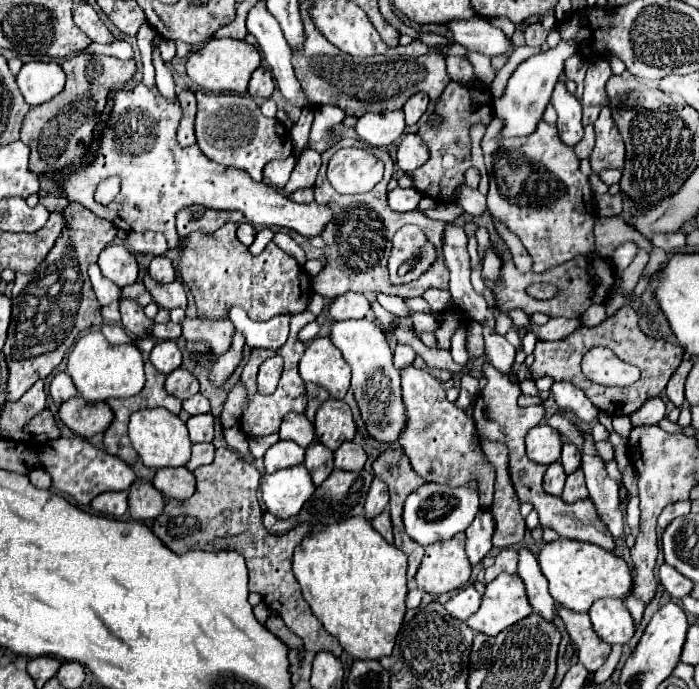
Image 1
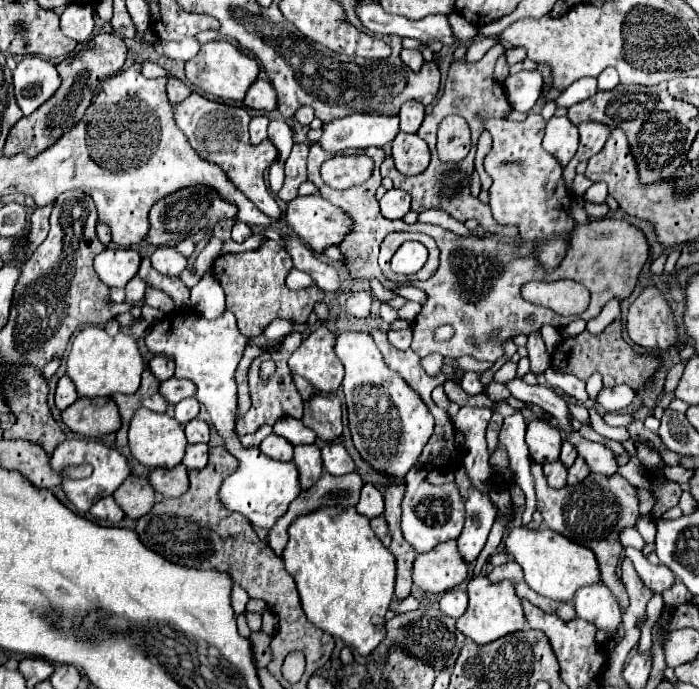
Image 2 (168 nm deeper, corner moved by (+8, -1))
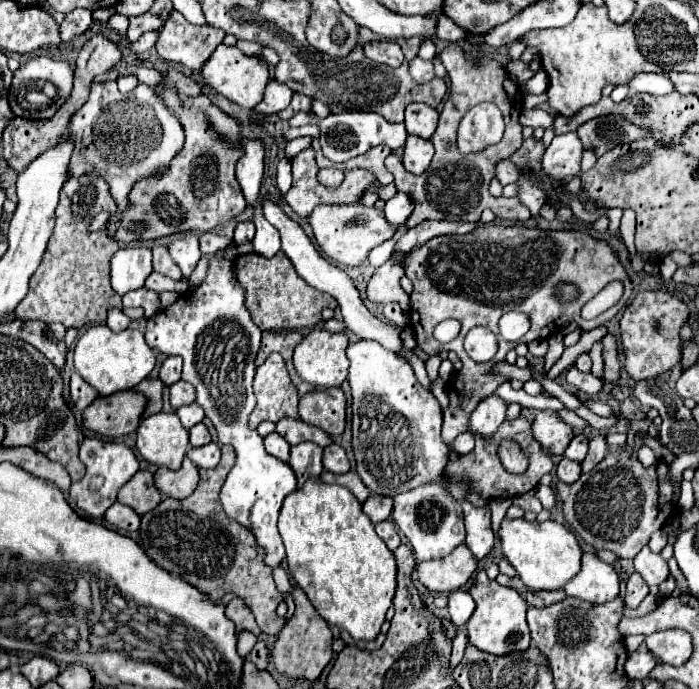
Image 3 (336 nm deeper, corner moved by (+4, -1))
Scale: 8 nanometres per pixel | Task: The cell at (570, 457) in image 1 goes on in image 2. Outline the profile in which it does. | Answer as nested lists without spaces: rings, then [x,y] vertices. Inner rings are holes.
[[[564,441],[562,443],[562,453],[560,453],[560,461],[566,465],[566,467],[570,467],[572,463],[574,463],[574,459],[576,459],[576,449],[574,449],[574,445],[570,443],[570,441]]]

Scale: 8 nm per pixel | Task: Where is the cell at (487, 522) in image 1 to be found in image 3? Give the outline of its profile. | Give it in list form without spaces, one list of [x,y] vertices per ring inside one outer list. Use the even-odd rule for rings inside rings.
[[[462,501],[464,521],[466,521],[466,545],[476,559],[484,559],[494,547],[494,531],[490,527],[490,509],[474,507],[468,501]]]

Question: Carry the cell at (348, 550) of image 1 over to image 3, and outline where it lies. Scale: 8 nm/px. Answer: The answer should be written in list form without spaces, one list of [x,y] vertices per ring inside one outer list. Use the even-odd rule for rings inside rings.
[[[320,477],[310,479],[284,499],[278,529],[286,547],[288,575],[308,595],[320,617],[338,629],[346,629],[356,641],[376,639],[396,591],[396,559],[376,535],[358,499],[346,487],[328,485]]]

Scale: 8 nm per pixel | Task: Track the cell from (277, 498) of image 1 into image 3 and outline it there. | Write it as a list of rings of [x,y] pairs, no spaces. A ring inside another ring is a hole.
[[[212,253],[208,257],[210,257],[208,275],[204,277],[204,281],[198,287],[192,287],[186,293],[182,293],[178,297],[178,301],[174,301],[174,305],[170,305],[170,307],[162,309],[160,313],[156,313],[154,317],[150,317],[146,323],[144,337],[150,347],[156,347],[158,351],[162,351],[166,355],[182,355],[182,359],[184,359],[182,379],[196,387],[196,403],[204,409],[206,417],[212,421],[220,445],[230,443],[236,451],[236,463],[234,463],[232,471],[228,473],[226,483],[220,493],[222,507],[230,519],[238,521],[242,527],[252,531],[258,547],[264,549],[266,565],[270,569],[276,569],[284,563],[284,545],[282,545],[276,521],[278,521],[278,513],[280,513],[284,497],[296,489],[296,477],[288,463],[282,463],[282,461],[266,455],[262,437],[254,429],[248,427],[248,417],[256,405],[256,397],[252,391],[252,379],[256,373],[254,361],[256,361],[256,355],[260,349],[262,331],[258,329],[258,325],[254,325],[250,311],[246,309],[246,293],[244,293],[242,285],[238,285],[238,279],[234,277],[234,257],[222,257],[216,253]]]

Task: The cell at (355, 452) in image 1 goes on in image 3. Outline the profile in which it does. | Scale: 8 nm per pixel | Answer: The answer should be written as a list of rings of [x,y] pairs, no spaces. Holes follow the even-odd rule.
[[[332,443],[324,449],[324,469],[336,475],[350,471],[350,461],[346,457],[346,451],[338,443]]]

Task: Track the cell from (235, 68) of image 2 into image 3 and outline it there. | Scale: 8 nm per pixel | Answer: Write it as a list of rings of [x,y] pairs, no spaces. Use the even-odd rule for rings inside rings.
[[[224,43],[216,47],[214,55],[206,61],[206,65],[202,67],[200,75],[204,77],[206,85],[210,85],[220,95],[228,97],[230,101],[234,101],[234,103],[238,103],[240,107],[246,107],[246,109],[254,109],[262,101],[264,87],[270,81],[268,65],[266,65],[264,59],[260,59],[260,57],[248,57],[238,47],[228,47]]]

